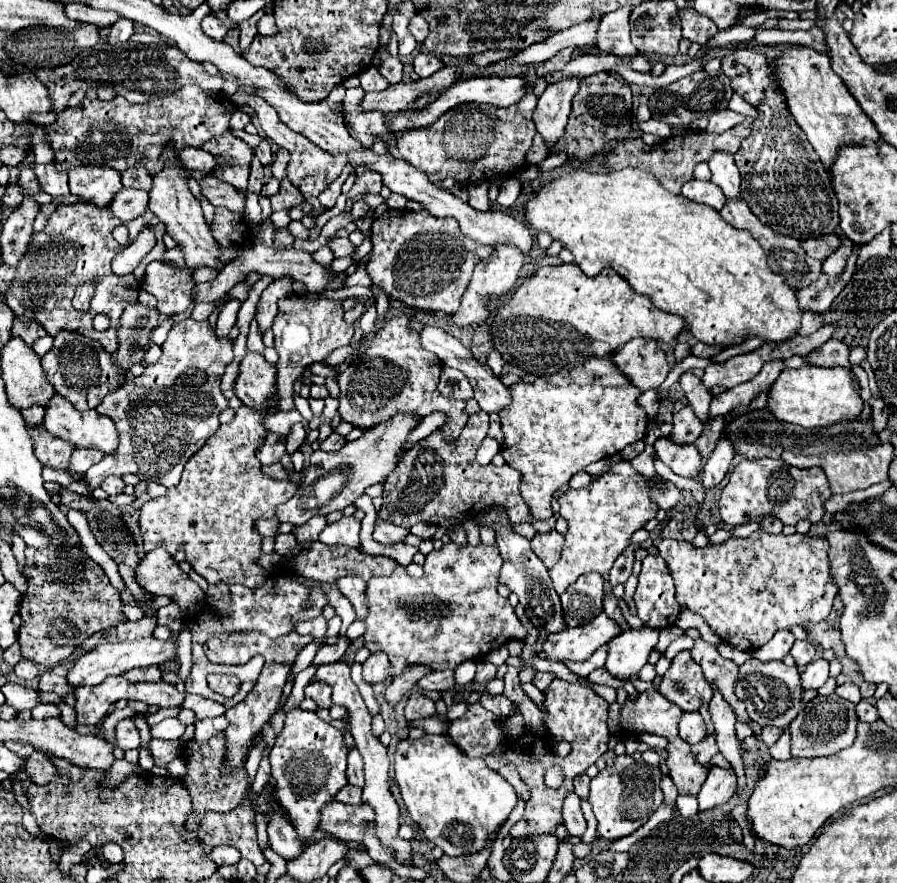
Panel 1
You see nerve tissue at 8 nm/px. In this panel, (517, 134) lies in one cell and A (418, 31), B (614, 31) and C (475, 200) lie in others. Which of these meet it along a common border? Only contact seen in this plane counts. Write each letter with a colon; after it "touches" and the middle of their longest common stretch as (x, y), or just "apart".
A: apart
B: apart
C: touches (479, 182)

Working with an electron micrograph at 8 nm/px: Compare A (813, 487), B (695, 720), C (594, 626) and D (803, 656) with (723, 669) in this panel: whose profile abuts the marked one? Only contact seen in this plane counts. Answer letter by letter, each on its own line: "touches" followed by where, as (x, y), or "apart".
A: apart
B: apart
C: apart
D: apart

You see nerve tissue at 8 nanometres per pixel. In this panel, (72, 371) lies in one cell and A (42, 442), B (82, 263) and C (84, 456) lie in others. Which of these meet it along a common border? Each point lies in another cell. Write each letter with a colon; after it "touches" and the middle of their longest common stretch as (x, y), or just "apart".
A: apart
B: touches (100, 344)
C: apart

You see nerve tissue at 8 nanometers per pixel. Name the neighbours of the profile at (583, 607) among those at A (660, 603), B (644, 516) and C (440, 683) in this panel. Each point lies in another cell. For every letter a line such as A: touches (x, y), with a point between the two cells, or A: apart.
A: apart
B: touches (582, 574)
C: apart

